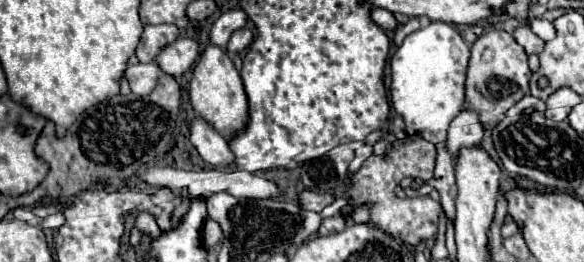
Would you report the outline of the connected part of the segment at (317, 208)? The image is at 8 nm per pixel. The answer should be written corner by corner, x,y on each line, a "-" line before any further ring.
303,191
301,193
301,205
307,209
307,211
315,211
315,213
321,213
329,203
333,203
335,199
327,193
313,193
313,191

